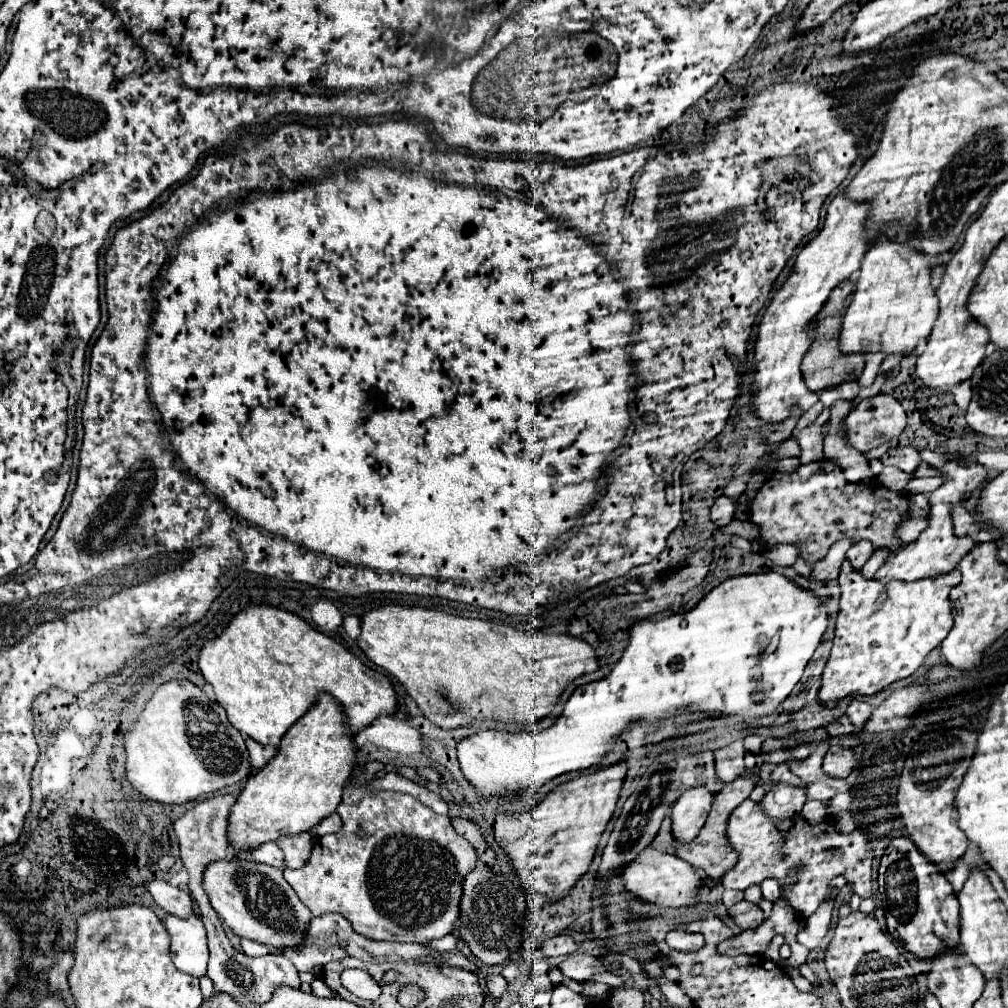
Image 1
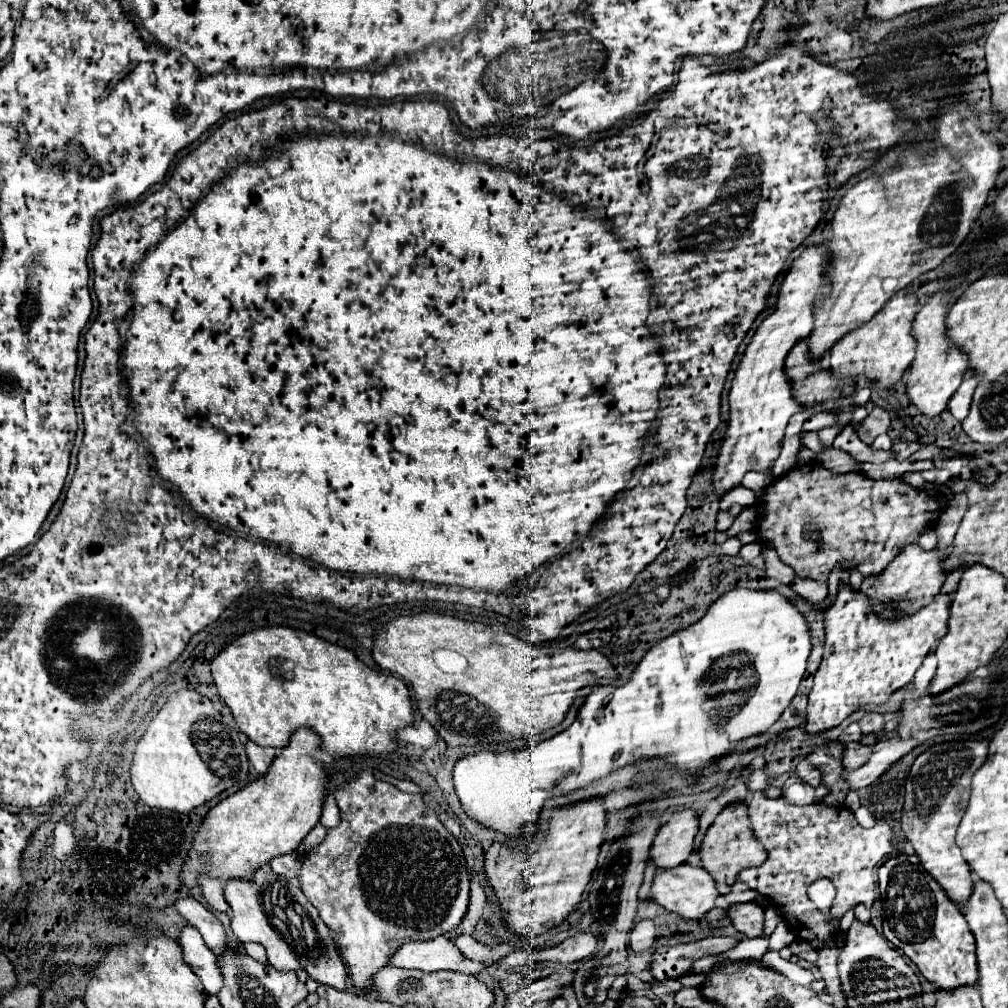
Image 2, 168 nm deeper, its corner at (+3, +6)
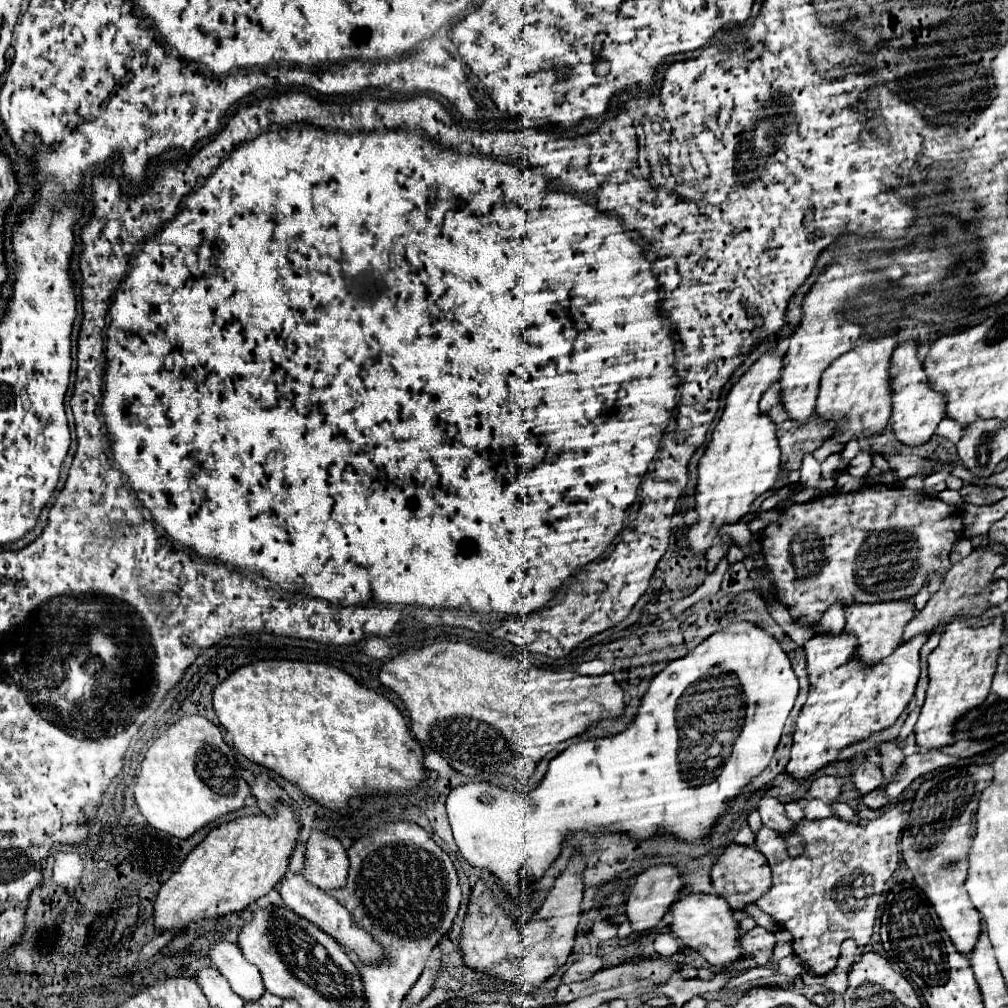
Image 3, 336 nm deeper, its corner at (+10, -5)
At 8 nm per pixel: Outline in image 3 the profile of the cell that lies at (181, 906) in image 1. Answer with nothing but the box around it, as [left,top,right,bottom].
[209,939,265,1001]

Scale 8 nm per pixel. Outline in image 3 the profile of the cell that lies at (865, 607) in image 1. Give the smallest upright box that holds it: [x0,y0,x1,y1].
[785,631,929,779]

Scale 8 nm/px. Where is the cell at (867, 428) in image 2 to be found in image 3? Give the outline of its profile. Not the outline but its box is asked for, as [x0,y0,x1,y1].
[847,449,871,477]

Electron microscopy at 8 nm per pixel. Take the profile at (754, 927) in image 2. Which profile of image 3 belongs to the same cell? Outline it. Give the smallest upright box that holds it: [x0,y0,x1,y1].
[739,927,775,965]

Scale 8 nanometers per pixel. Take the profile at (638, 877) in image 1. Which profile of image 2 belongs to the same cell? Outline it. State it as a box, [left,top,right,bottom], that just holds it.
[652,864,720,922]

